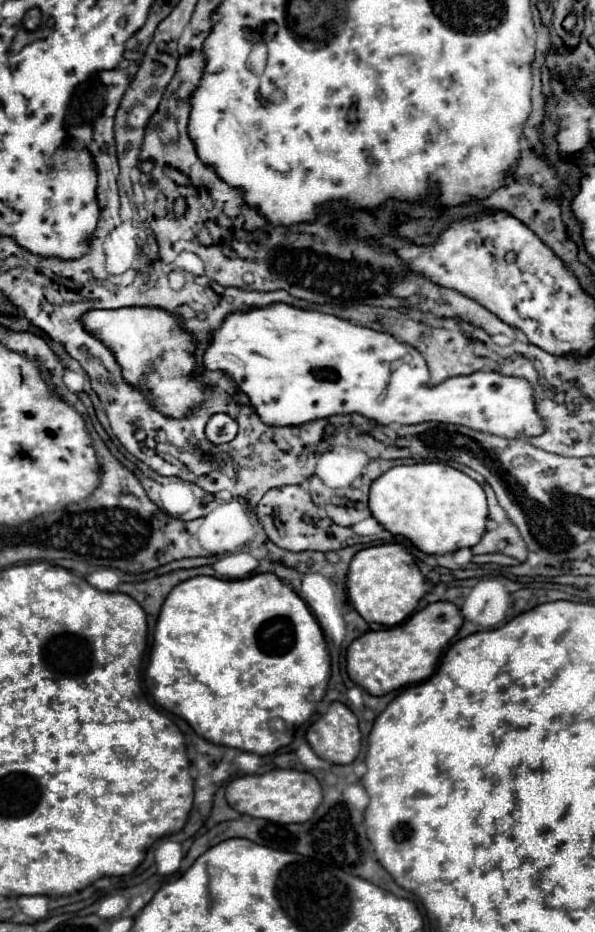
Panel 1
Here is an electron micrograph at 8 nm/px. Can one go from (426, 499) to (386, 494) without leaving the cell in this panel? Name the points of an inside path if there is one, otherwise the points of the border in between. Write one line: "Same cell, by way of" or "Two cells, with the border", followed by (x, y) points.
Same cell, by way of (405, 494)

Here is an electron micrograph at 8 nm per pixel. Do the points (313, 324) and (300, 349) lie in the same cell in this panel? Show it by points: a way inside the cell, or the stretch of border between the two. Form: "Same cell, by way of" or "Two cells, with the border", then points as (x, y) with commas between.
Same cell, by way of (306, 337)

